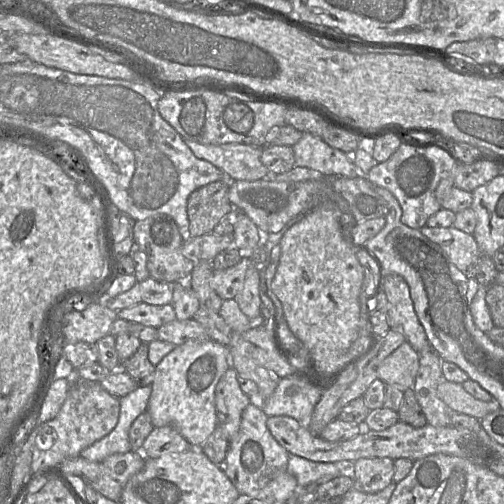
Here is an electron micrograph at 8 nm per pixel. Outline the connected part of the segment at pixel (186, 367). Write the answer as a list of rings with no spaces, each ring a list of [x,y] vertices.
[[[211,339],[207,341],[188,340],[184,344],[176,346],[155,366],[155,378],[151,384],[152,393],[147,406],[153,426],[172,427],[193,448],[200,448],[218,426],[215,390],[219,380],[230,367],[231,361],[228,347]]]

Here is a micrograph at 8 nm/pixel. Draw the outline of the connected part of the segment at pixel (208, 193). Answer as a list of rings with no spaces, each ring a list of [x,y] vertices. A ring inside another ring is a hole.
[[[223,178],[194,190],[188,197],[188,236],[211,233],[219,221],[234,209],[229,200],[229,183]]]

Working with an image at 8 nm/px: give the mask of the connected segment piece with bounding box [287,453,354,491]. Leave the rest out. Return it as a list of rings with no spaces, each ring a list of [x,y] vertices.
[[[290,453],[288,459],[287,472],[296,478],[300,489],[314,488],[315,491],[318,485],[340,476],[354,479],[354,462],[315,462]]]

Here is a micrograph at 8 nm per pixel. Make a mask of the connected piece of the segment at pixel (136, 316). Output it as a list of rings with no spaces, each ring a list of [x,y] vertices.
[[[139,303],[116,312],[119,319],[137,322],[156,329],[176,319],[172,304],[150,305]]]

